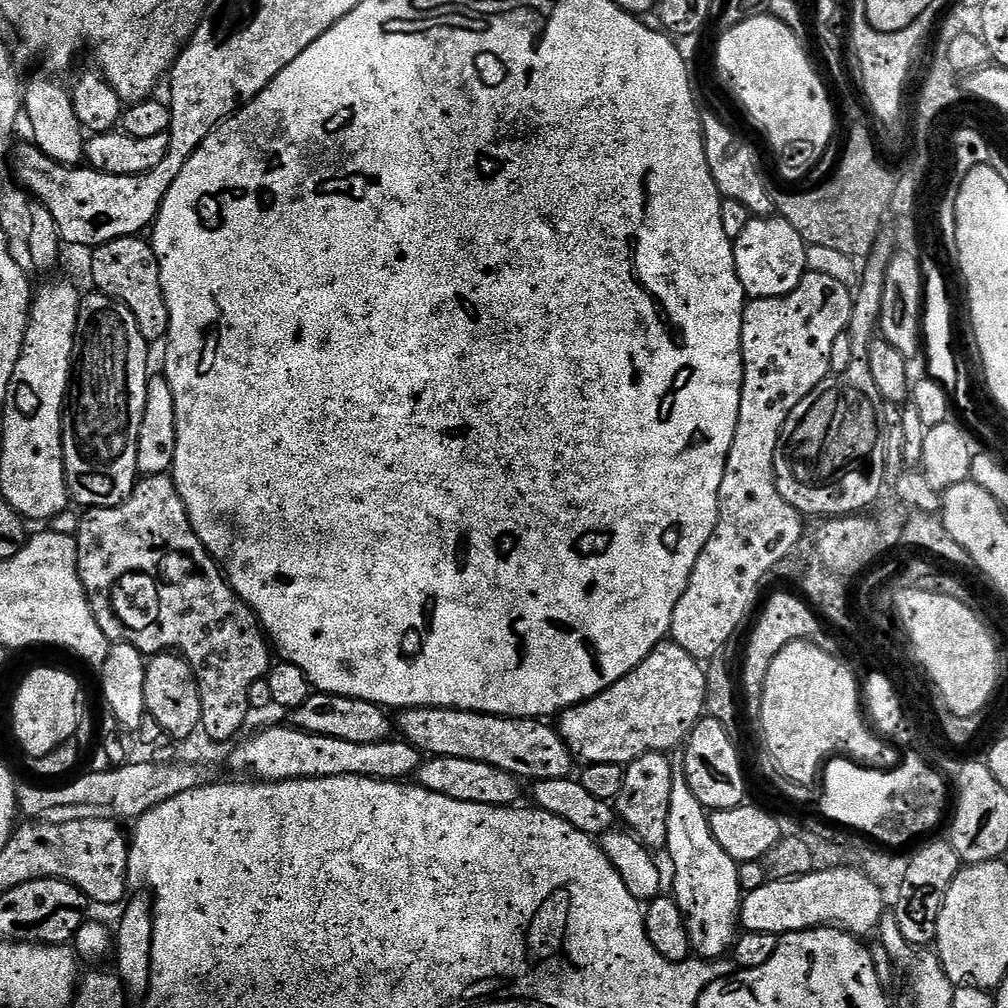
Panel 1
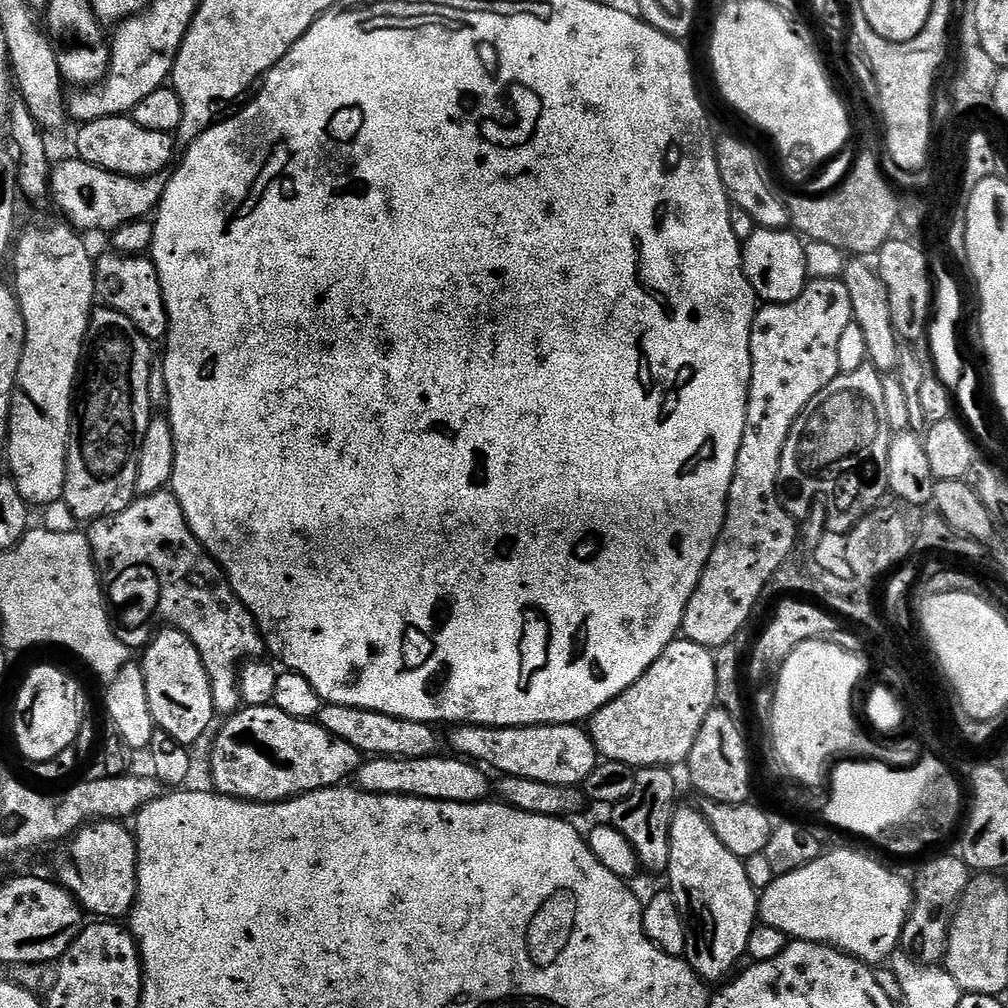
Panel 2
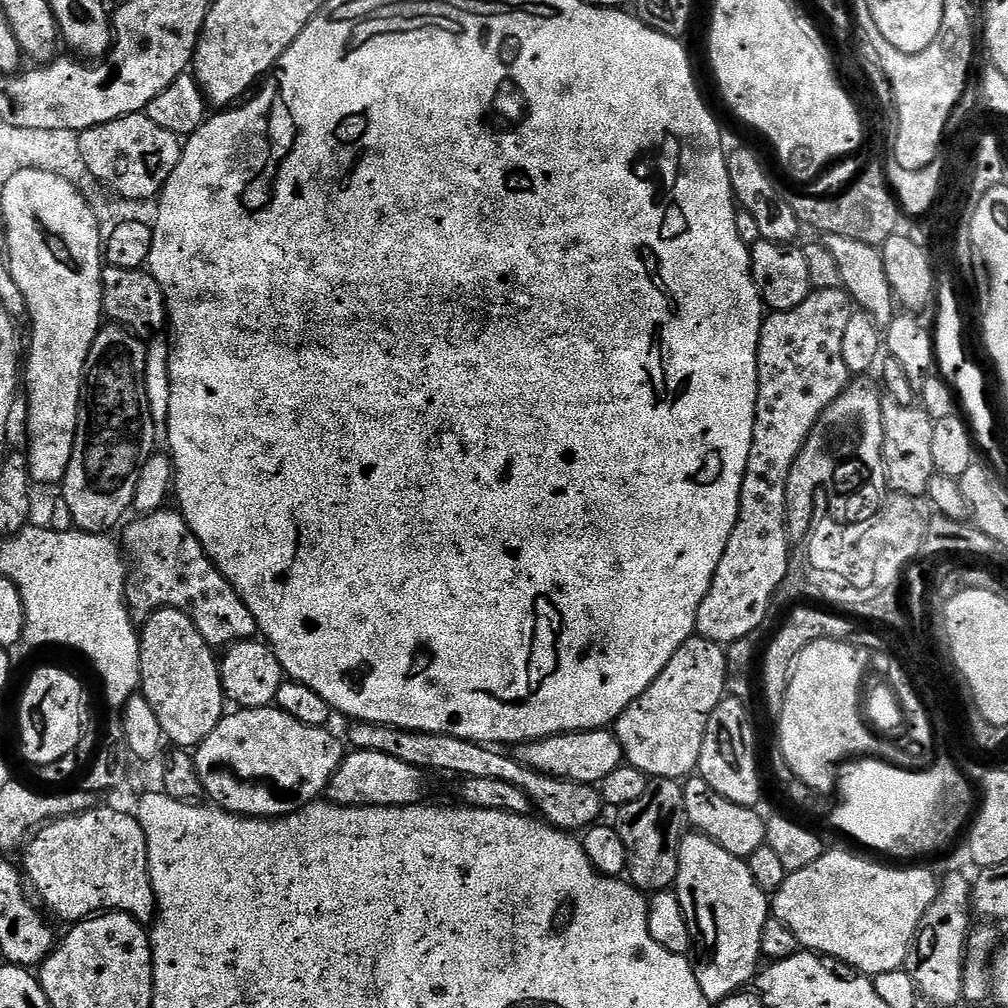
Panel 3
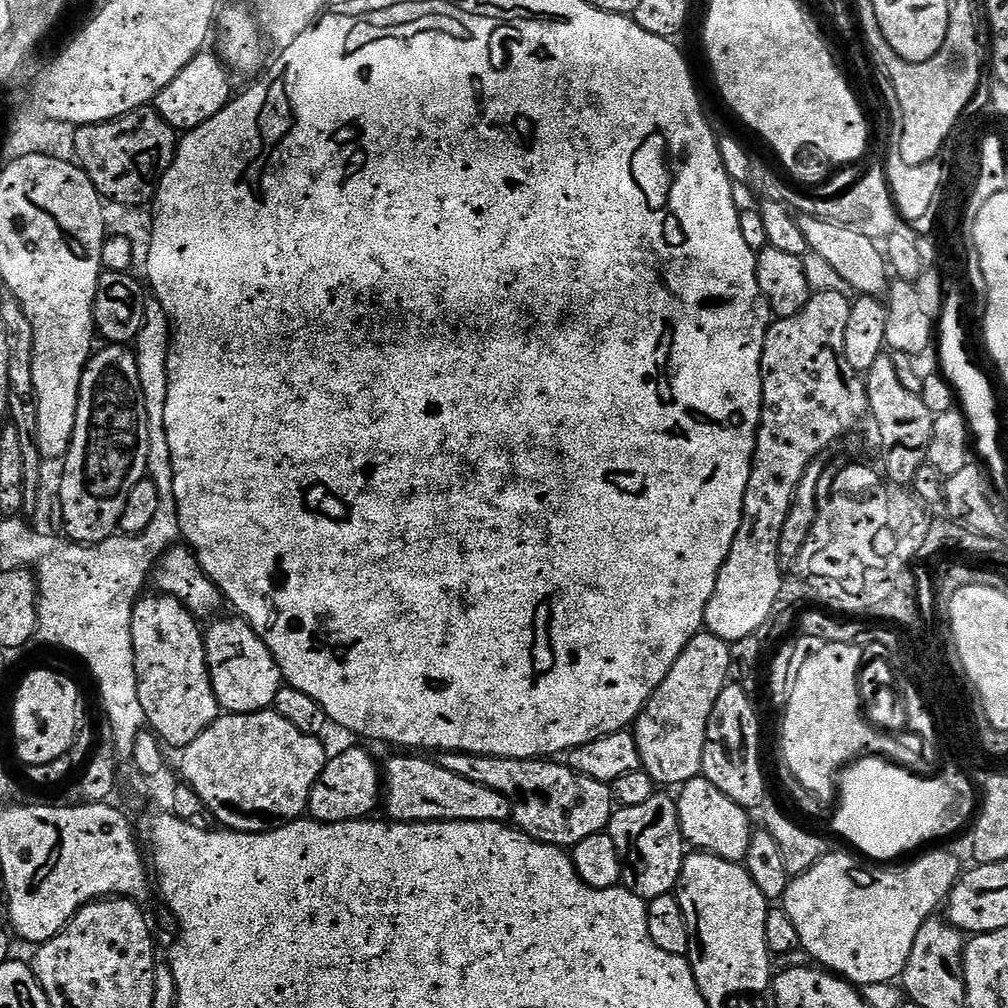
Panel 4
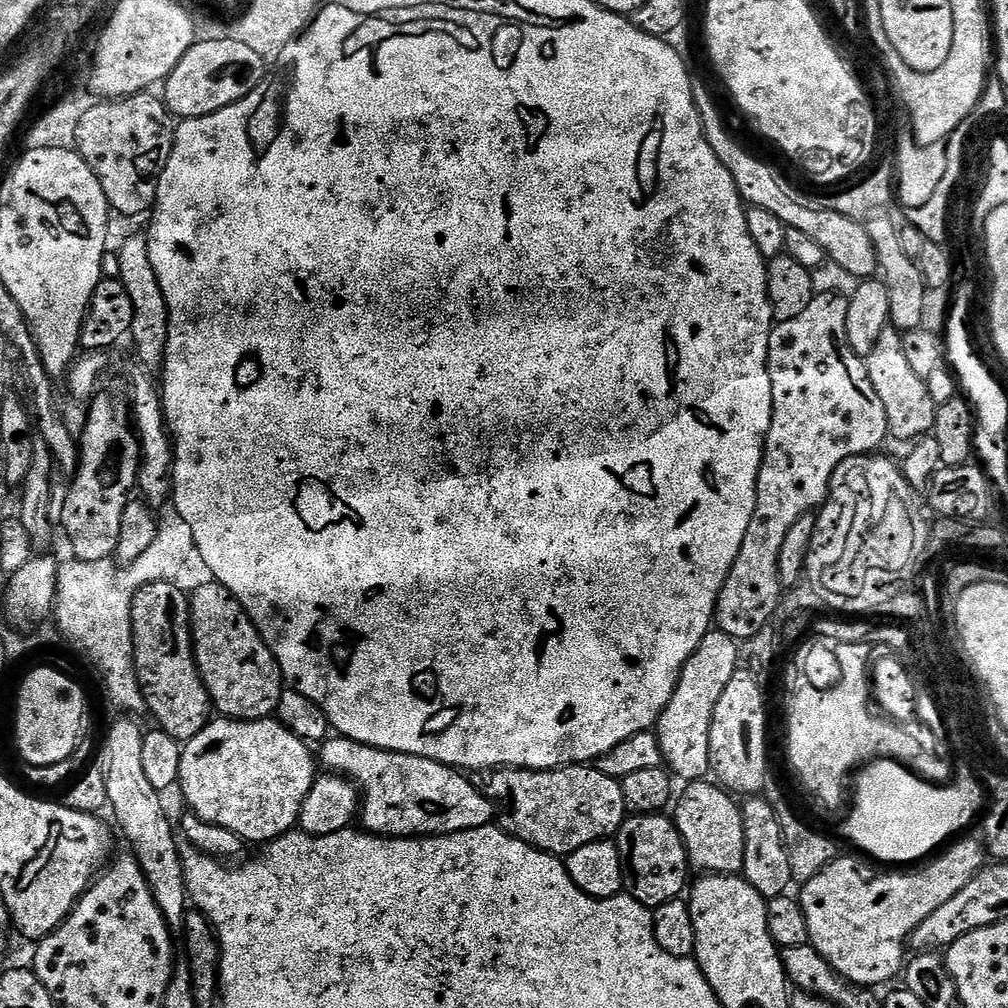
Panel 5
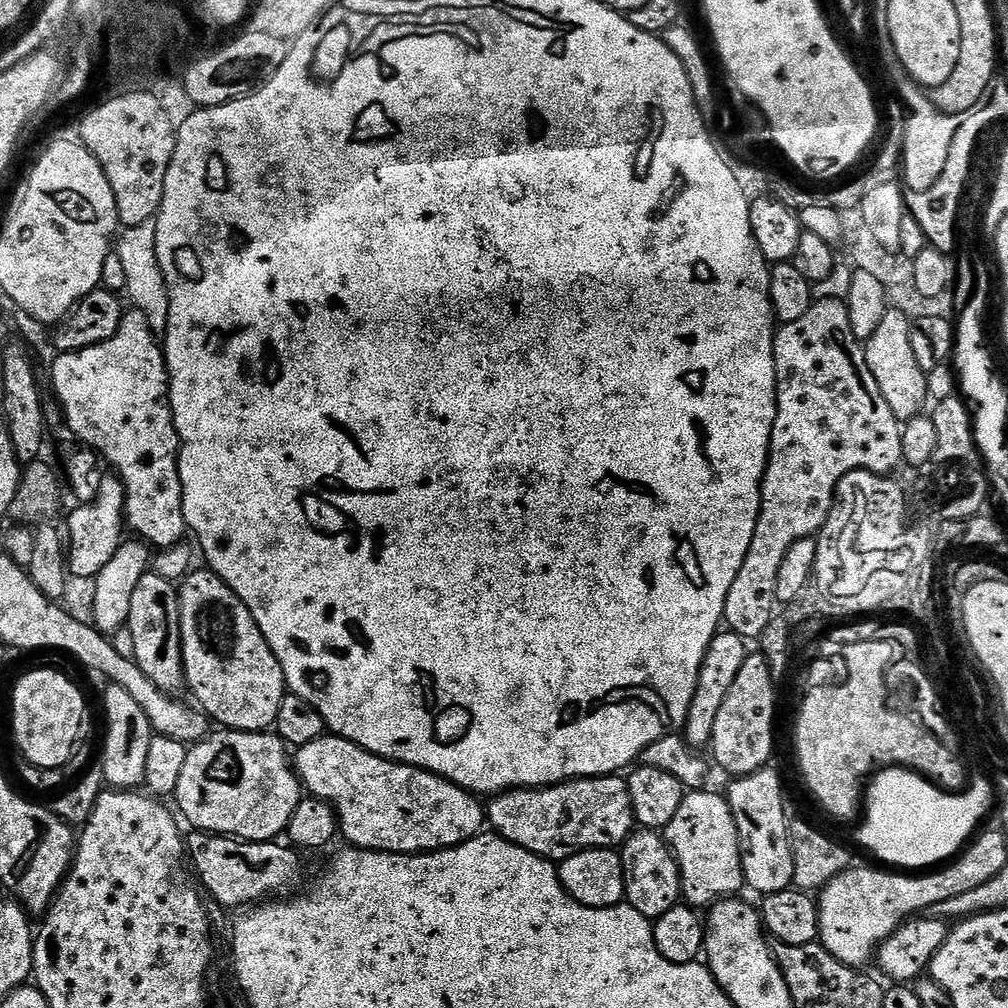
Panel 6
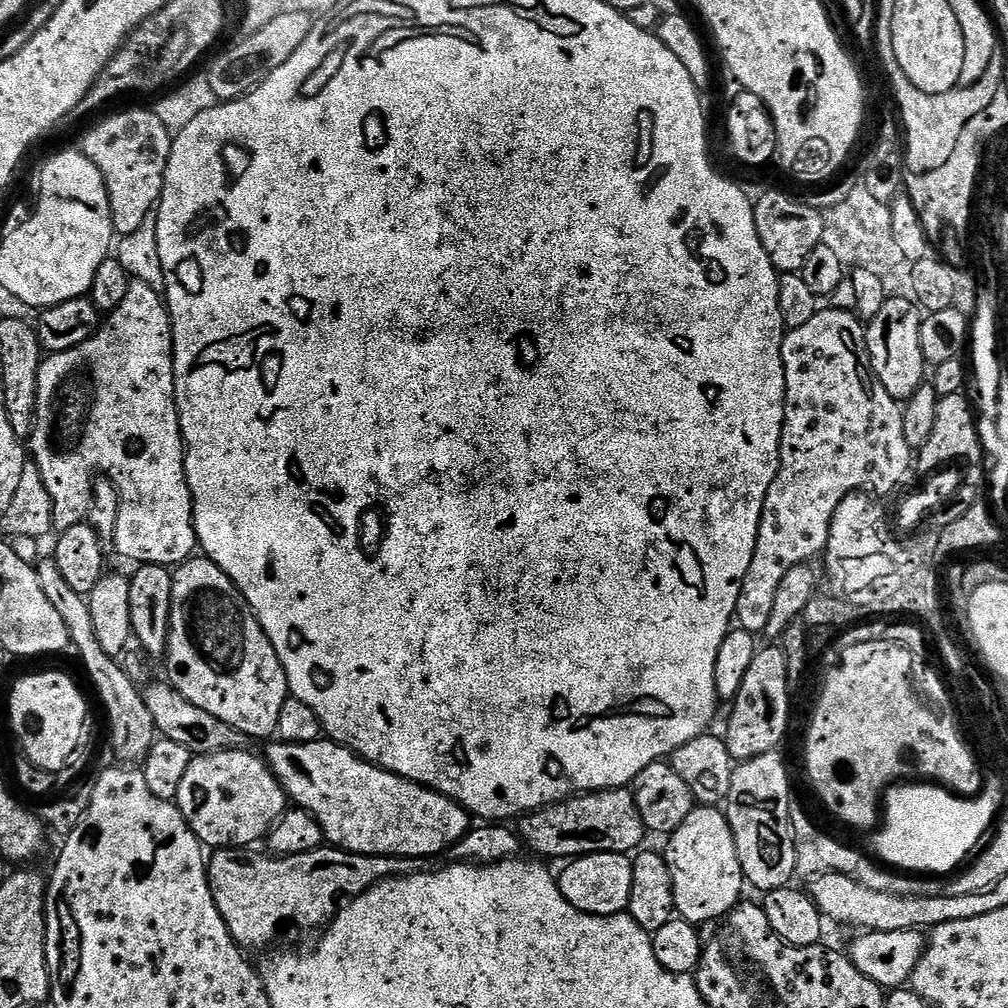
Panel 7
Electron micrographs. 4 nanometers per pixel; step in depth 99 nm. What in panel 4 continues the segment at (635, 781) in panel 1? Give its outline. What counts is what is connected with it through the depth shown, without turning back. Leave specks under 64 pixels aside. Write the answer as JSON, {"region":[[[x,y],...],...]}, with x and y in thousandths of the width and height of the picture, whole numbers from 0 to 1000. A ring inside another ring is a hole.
{"region":[[[652,788],[633,800],[612,801],[601,822],[613,839],[617,877],[642,895],[672,884],[681,848],[681,834],[675,822],[673,800],[665,789]]]}

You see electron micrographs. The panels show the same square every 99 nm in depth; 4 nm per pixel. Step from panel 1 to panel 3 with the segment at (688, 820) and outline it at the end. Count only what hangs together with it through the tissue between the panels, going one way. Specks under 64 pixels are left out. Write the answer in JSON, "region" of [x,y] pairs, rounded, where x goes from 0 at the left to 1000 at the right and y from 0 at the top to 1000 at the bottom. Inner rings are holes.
{"region":[[[689,823],[684,824],[676,832],[669,884],[681,907],[681,915],[687,928],[692,978],[696,978],[696,986],[700,986],[707,998],[713,997],[721,988],[741,981],[752,967],[756,956],[756,919],[760,919],[764,912],[763,886],[757,885],[752,875],[748,875],[748,867],[744,867],[741,852],[724,847],[724,843],[716,843],[712,835]]]}

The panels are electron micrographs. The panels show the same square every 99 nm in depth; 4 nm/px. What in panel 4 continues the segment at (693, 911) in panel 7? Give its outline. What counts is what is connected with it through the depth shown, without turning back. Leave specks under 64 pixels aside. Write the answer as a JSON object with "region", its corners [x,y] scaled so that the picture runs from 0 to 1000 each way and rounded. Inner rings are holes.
{"region":[[[696,768],[674,779],[673,786],[675,790],[670,791],[670,796],[680,834],[688,842],[703,845],[717,853],[741,854],[748,824],[746,813],[742,811],[745,810],[743,803],[732,800],[728,792],[720,792],[720,788],[716,788],[716,784],[712,784],[712,780]]]}

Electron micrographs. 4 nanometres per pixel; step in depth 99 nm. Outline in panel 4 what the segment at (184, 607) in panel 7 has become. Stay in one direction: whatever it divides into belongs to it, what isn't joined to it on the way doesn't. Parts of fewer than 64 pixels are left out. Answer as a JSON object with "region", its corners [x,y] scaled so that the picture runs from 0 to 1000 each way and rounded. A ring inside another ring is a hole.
{"region":[[[214,613],[205,620],[202,644],[208,677],[219,703],[226,708],[248,708],[269,703],[280,681],[278,662],[264,637],[241,613]]]}

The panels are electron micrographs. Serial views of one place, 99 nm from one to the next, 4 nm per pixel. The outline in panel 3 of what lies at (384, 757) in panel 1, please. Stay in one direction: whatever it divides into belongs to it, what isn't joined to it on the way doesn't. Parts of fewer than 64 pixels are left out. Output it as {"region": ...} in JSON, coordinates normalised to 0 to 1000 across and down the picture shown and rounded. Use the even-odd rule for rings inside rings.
{"region":[[[273,700],[227,705],[192,746],[201,789],[206,789],[213,801],[223,802],[233,810],[273,812],[298,805],[324,787],[331,764],[335,764],[341,755],[342,739],[339,734],[337,739],[336,732],[325,725],[324,721],[304,720],[296,716],[296,712],[288,712],[288,708]]]}

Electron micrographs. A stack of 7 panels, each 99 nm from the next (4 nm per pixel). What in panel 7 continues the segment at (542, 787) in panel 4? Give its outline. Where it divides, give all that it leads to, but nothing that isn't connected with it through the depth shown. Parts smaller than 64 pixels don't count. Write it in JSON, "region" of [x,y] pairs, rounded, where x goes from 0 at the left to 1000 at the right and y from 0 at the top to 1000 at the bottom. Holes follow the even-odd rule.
{"region":[[[599,782],[595,786],[581,786],[525,806],[514,813],[519,838],[538,849],[570,851],[590,845],[618,845],[627,847],[636,840],[641,822],[637,808],[629,796],[629,788],[622,782]]]}

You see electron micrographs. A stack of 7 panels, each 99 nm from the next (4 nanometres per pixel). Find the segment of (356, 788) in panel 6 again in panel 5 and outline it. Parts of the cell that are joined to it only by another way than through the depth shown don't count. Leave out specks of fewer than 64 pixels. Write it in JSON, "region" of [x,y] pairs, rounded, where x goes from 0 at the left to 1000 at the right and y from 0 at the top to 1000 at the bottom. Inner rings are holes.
{"region":[[[340,732],[320,735],[315,742],[315,754],[320,761],[321,758],[325,761],[322,763],[326,767],[340,770],[353,779],[359,791],[355,810],[358,814],[361,813],[360,820],[370,829],[441,829],[451,825],[474,823],[474,819],[489,816],[488,795],[476,787],[475,782],[459,765],[445,762],[443,758],[436,758],[427,752],[415,752],[411,748],[368,742]]]}

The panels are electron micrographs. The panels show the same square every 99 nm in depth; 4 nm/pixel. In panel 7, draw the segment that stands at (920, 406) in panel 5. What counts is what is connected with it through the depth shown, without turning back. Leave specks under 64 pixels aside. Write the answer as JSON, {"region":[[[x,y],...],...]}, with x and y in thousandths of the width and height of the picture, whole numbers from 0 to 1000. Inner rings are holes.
{"region":[[[881,294],[875,308],[872,308],[871,312],[859,321],[865,369],[871,375],[871,379],[879,383],[879,391],[883,391],[890,399],[900,399],[919,377],[914,316],[915,310],[908,297]]]}

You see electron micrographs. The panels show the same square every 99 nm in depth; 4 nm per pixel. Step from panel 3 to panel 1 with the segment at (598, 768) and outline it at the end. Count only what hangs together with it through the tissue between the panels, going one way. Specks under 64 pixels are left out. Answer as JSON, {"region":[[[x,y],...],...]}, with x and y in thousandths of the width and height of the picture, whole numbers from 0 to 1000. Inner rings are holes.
{"region":[[[402,702],[391,714],[392,725],[419,748],[482,756],[520,776],[558,774],[566,767],[568,748],[555,725],[544,718],[539,713],[514,714],[449,702]]]}

